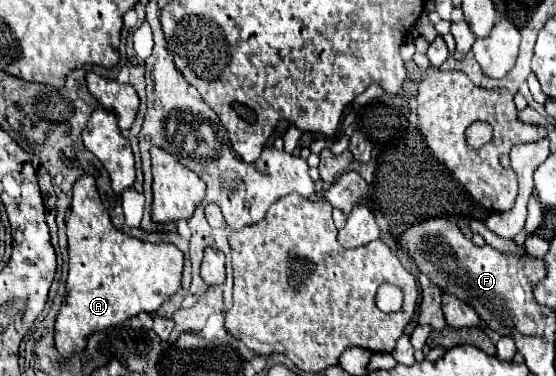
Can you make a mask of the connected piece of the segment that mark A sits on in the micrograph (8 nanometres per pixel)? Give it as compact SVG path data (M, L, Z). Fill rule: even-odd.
M81 176L73 186L67 238L67 296L55 320L55 346L65 358L81 354L87 336L97 330L115 326L139 312L157 312L157 308L181 286L181 250L173 244L143 242L117 230L99 198L93 176Z

